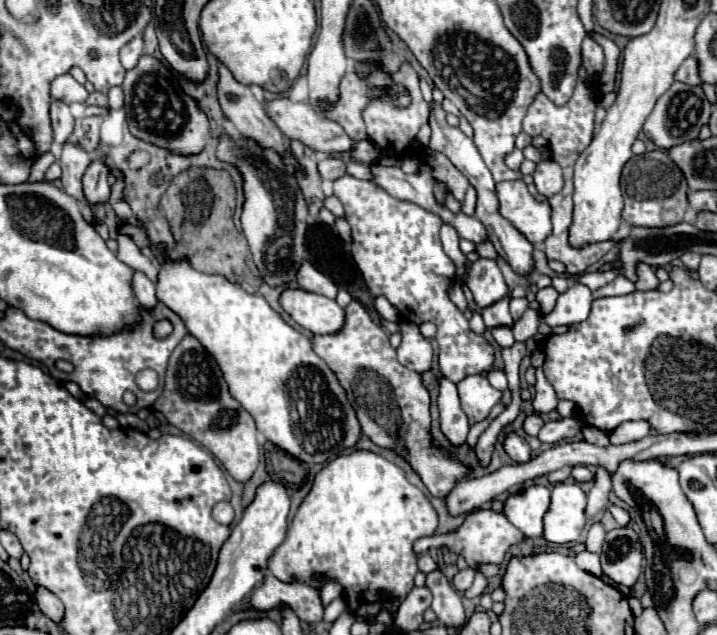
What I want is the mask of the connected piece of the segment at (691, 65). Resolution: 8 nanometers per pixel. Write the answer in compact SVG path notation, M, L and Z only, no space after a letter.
M688 57L688 59L680 65L680 69L678 69L678 73L676 73L676 79L682 81L682 83L688 83L688 85L700 85L698 63L696 63L694 57Z

